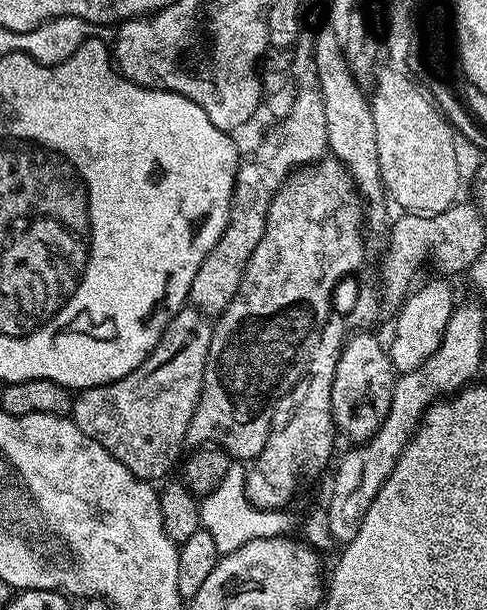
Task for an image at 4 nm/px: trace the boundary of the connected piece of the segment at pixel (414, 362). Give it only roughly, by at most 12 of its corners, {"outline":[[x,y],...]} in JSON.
{"outline":[[445,277],[411,289],[388,338],[398,374],[420,368],[456,309]]}

